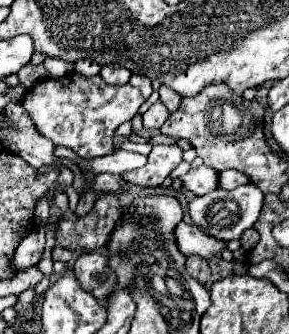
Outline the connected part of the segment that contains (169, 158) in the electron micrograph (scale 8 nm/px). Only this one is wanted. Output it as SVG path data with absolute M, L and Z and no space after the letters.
M153 145L147 165L125 173L125 177L135 179L141 187L159 187L169 177L173 167L181 163L181 155L183 151L179 145Z

